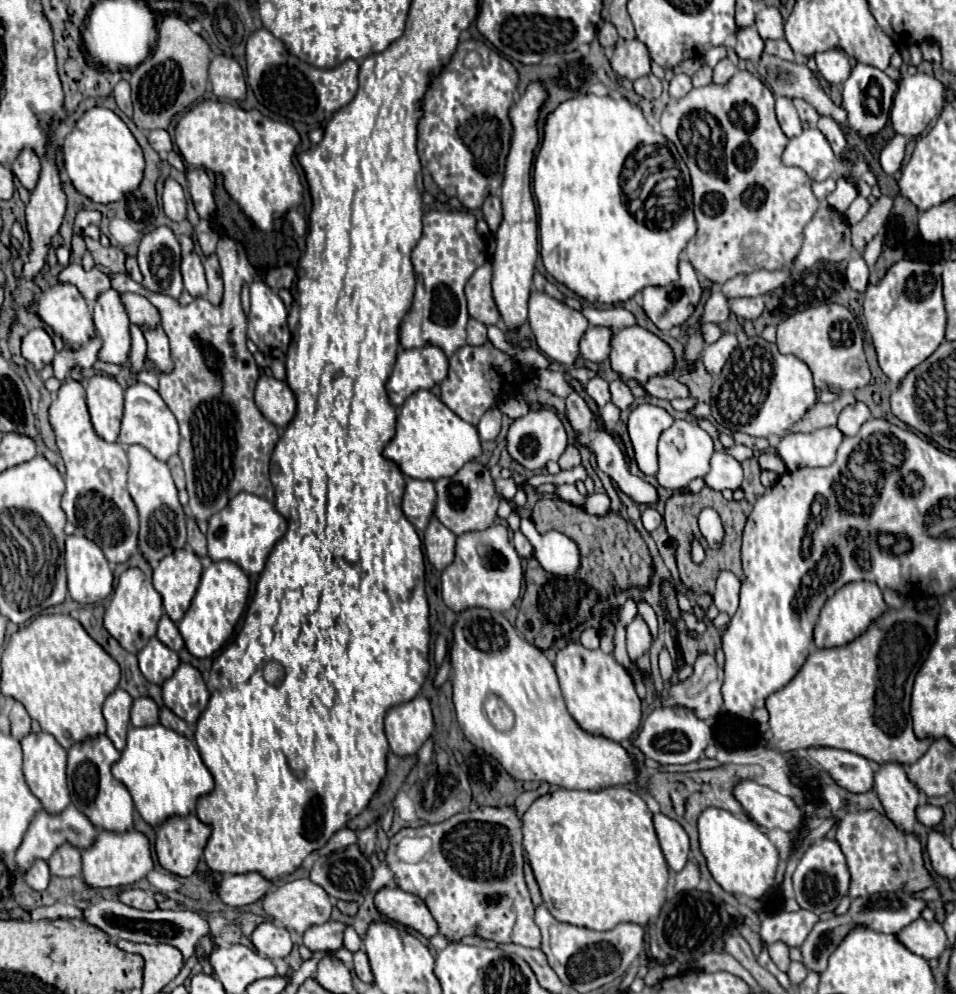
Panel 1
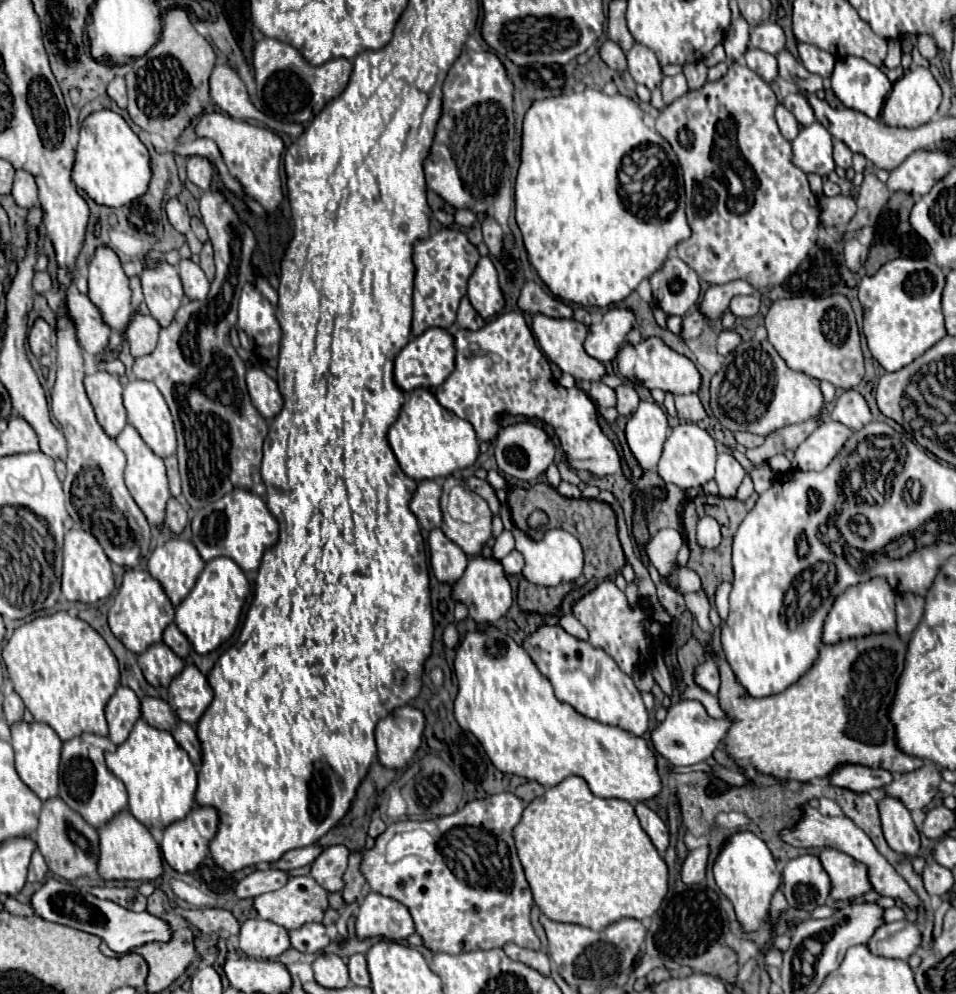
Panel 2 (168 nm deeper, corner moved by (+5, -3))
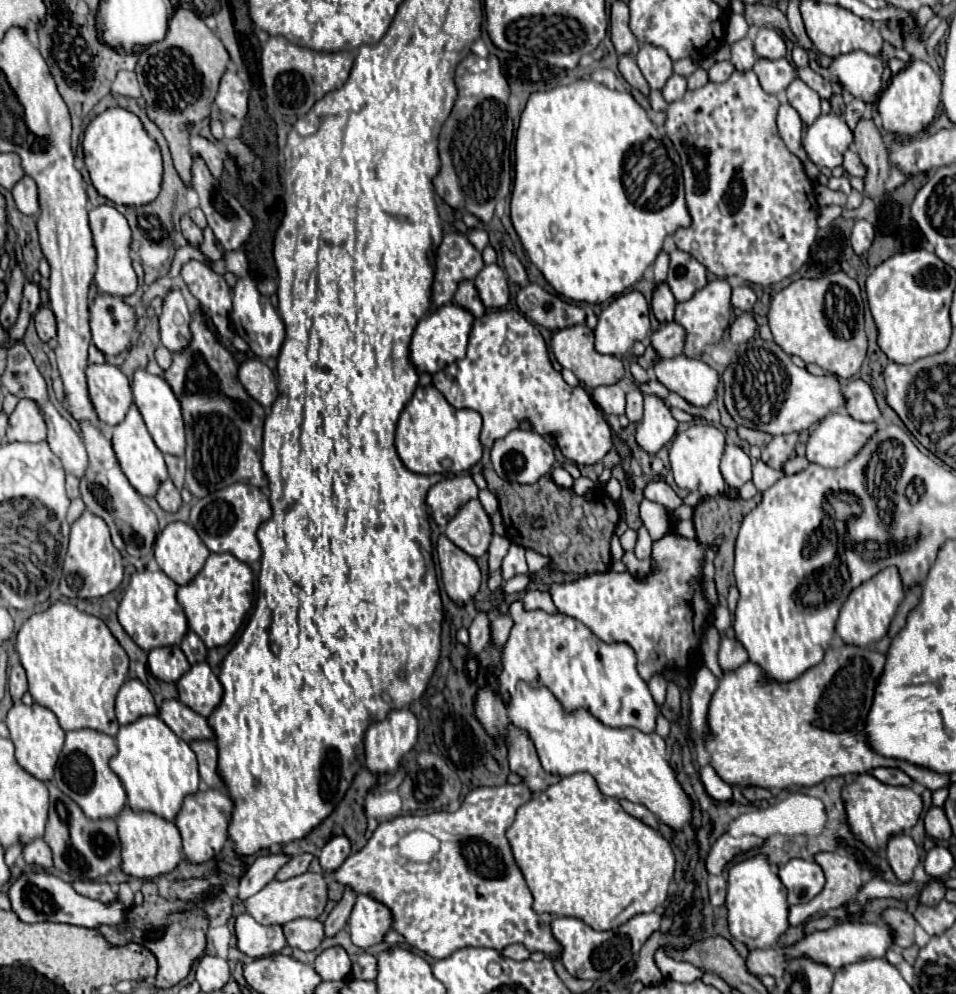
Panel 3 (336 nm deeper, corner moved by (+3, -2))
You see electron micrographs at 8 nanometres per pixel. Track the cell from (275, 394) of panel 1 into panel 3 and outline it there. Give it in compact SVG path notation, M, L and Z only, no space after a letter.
M251 358L241 364L239 380L245 390L265 408L269 408L277 400L277 382L273 372L257 358Z

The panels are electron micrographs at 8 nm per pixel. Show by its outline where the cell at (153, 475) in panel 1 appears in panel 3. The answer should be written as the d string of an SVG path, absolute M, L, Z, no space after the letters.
M135 404L129 408L125 420L115 426L113 448L115 448L117 460L121 464L121 470L127 476L127 480L131 482L131 486L141 496L151 496L153 498L157 494L161 482L165 482L165 478L169 478L169 474L167 474L167 466L165 466L165 460L163 460L163 454L155 446L153 438L149 436L147 428L145 428L145 422L143 422L143 418L141 418L141 414L139 414L139 410L137 410Z

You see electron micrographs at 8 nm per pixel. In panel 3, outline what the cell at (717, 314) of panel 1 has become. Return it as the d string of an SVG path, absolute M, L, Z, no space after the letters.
M667 322L661 326L661 330L651 334L651 344L661 358L673 358L683 354L685 338L687 338L687 332L681 324Z

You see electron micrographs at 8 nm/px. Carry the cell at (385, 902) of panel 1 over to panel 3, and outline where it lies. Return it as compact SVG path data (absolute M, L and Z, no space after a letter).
M359 894L355 908L349 916L349 934L355 946L369 948L385 940L387 932L393 928L393 914L391 910L369 898L367 894Z

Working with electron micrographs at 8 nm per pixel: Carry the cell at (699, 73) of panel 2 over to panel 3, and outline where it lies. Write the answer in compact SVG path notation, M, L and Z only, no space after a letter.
M697 68L697 70L687 78L687 86L689 86L689 90L701 88L701 86L705 86L707 82L709 82L709 78L707 78L707 72L705 72L703 68Z

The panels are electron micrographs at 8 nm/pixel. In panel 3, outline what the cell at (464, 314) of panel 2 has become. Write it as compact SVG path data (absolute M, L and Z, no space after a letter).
M469 280L459 284L459 290L455 292L453 302L461 302L461 306L465 306L465 310L469 310L475 318L481 318L485 314L485 306L483 306L473 282L469 282Z

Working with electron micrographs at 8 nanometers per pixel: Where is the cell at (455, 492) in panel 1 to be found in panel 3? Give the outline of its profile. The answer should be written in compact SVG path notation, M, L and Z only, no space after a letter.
M475 504L463 506L447 524L445 536L465 550L469 556L479 558L487 552L491 542L491 520L487 514L483 518L475 518Z

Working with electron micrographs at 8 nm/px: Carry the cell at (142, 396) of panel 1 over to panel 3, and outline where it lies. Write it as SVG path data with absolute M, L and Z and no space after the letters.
M137 370L133 376L133 382L131 382L131 390L133 390L133 402L139 408L155 446L163 454L183 456L183 452L185 452L185 424L183 424L183 416L181 416L181 406L179 406L175 394L171 392L169 384L161 376L149 374L145 370Z

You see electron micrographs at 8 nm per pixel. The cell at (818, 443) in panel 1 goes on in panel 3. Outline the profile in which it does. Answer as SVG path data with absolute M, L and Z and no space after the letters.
M845 412L825 416L811 432L807 442L807 460L825 468L849 462L875 432L875 424L853 420Z

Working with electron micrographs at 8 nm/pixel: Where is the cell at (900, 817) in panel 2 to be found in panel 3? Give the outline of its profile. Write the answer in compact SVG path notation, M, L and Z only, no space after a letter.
M893 834L887 842L887 858L899 880L909 882L919 862L919 848L907 834Z

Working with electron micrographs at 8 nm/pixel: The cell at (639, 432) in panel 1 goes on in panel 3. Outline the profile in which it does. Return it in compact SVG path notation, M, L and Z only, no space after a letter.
M647 394L645 414L635 430L637 444L649 456L655 456L675 436L675 430L677 430L677 420L671 416L665 402L653 394Z

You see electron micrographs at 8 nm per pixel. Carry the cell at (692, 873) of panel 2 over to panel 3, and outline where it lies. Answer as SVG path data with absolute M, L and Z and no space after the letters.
M723 834L723 836L719 836L719 838L713 842L713 846L711 846L711 850L709 850L707 858L705 858L705 868L707 868L709 874L715 874L715 876L717 876L717 874L723 872L725 864L727 864L735 854L747 852L747 850L751 850L751 848L755 848L755 846L761 846L761 844L763 844L763 840L759 840L757 836L733 838L733 836L729 836L729 834Z

